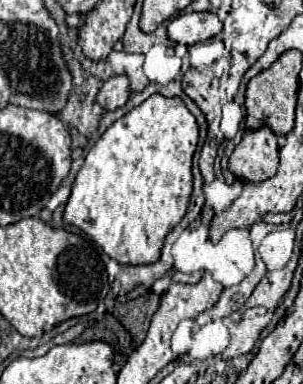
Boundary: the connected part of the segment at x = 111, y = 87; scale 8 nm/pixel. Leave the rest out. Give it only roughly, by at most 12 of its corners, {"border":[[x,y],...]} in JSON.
{"border":[[111,76],[99,90],[103,110],[117,110],[129,100],[127,76]]}

